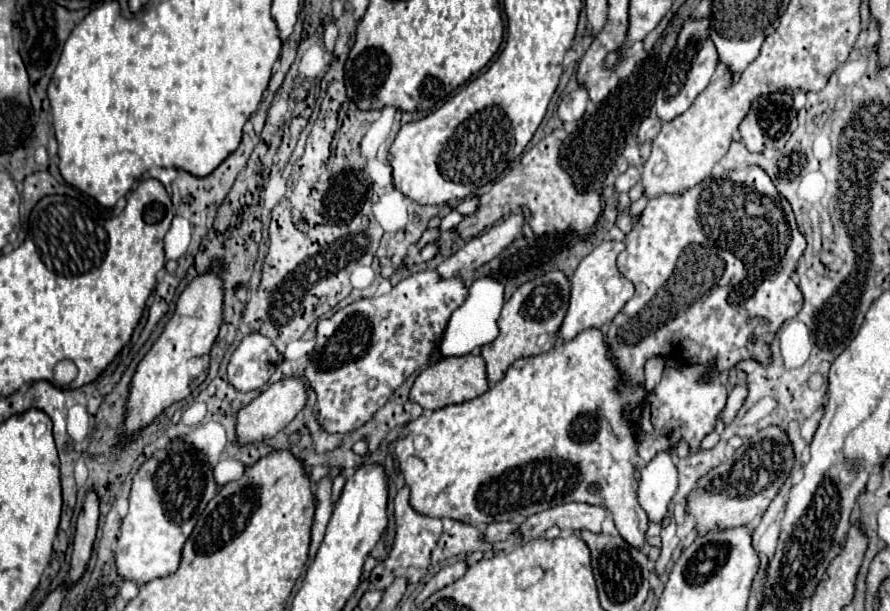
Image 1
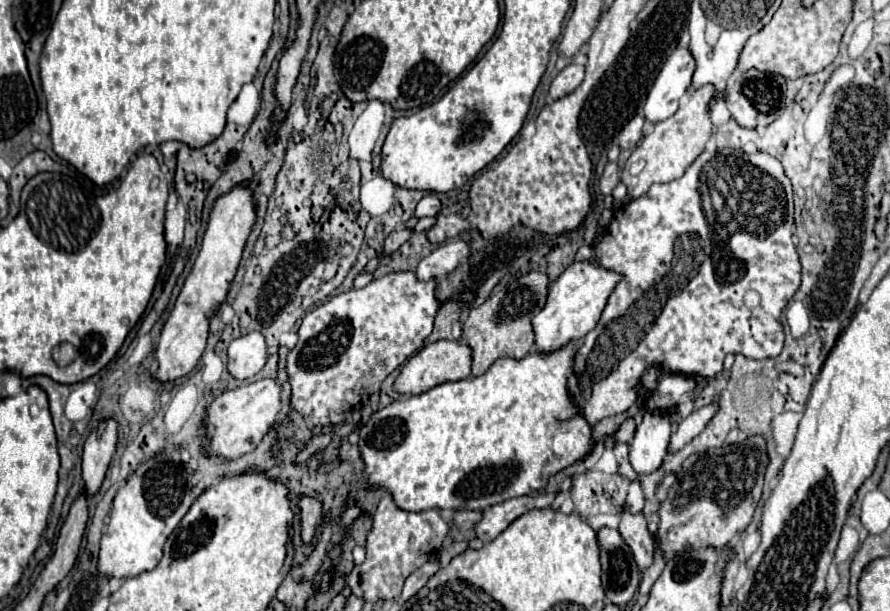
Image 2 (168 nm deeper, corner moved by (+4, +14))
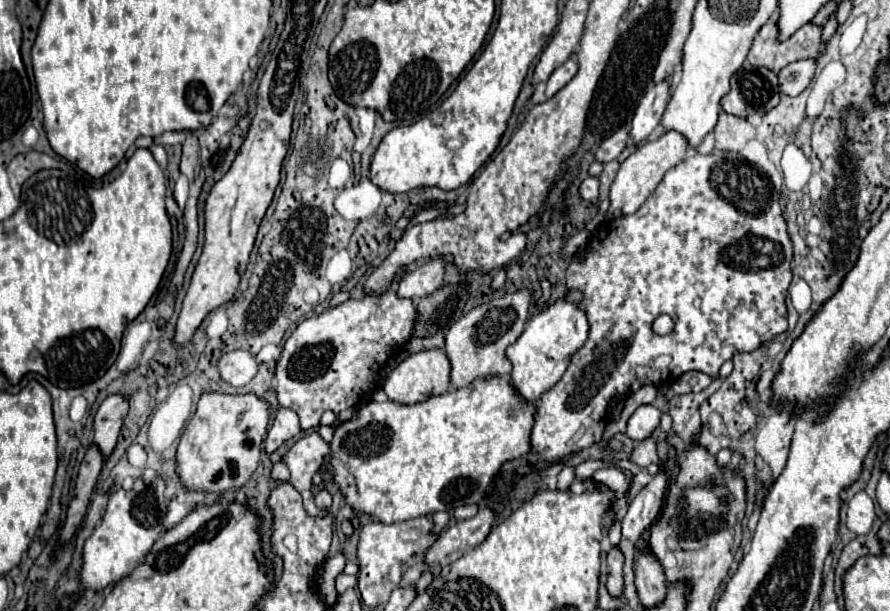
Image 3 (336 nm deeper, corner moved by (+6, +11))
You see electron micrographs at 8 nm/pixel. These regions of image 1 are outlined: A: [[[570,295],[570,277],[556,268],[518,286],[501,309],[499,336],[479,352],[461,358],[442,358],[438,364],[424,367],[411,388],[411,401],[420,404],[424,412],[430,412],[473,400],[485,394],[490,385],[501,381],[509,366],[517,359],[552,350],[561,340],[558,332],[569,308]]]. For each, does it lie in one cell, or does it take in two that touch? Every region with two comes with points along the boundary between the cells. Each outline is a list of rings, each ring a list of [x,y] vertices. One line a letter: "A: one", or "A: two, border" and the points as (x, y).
A: two, border (479, 352), (484, 360), (486, 377), (490, 384)

